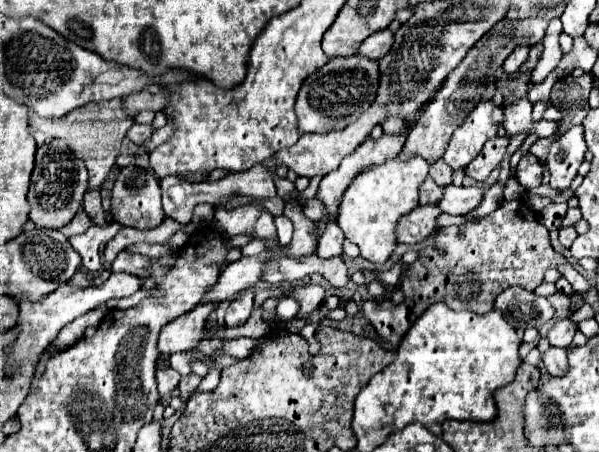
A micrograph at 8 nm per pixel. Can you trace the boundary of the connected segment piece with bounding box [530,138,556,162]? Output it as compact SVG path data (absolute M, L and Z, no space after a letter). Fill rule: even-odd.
M538 138L534 144L532 144L532 148L530 148L530 152L540 160L540 162L544 162L544 158L546 158L546 154L548 154L548 148L550 148L550 144L554 142L556 138Z

